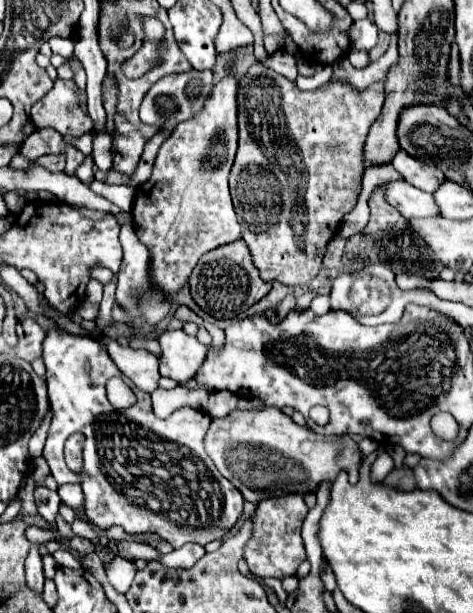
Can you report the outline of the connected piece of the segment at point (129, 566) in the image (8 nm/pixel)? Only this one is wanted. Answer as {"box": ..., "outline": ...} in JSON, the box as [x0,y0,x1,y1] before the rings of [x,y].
{"box":[105,556,137,594],"outline":[[[117,556],[111,564],[105,564],[105,572],[107,572],[109,582],[113,584],[113,588],[115,588],[117,592],[125,594],[125,592],[129,590],[131,582],[133,582],[133,576],[135,576],[137,568],[135,568],[133,562],[129,562],[129,560]]]}

